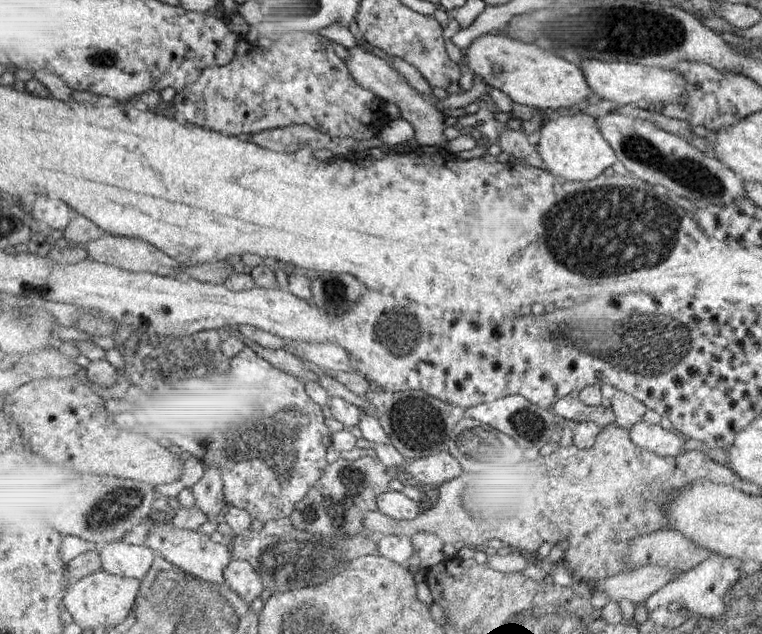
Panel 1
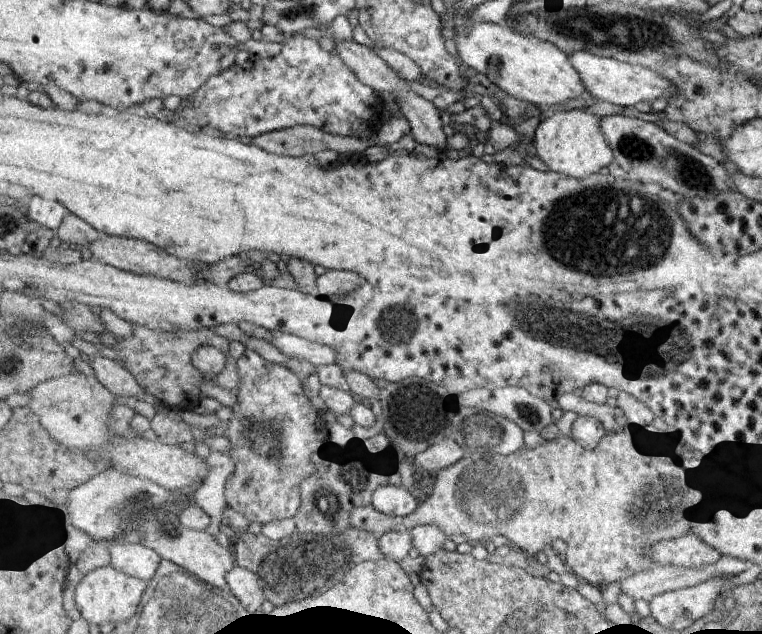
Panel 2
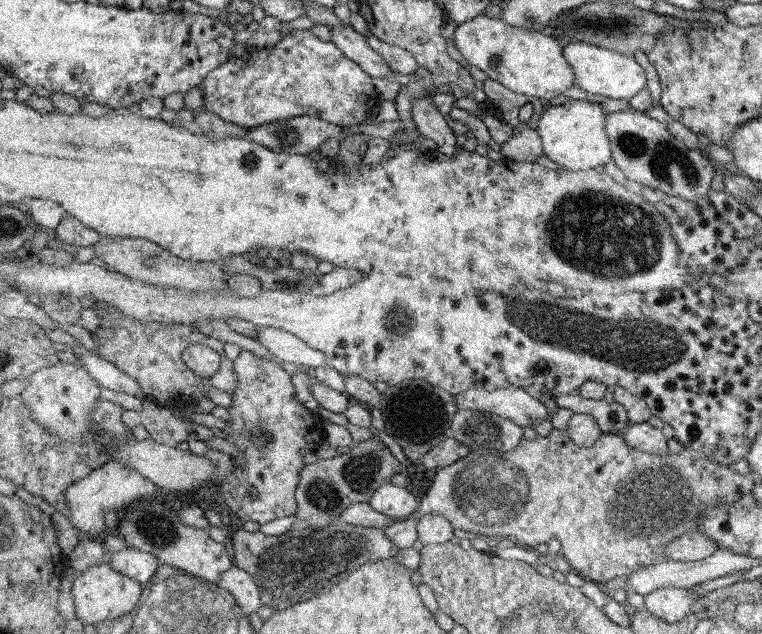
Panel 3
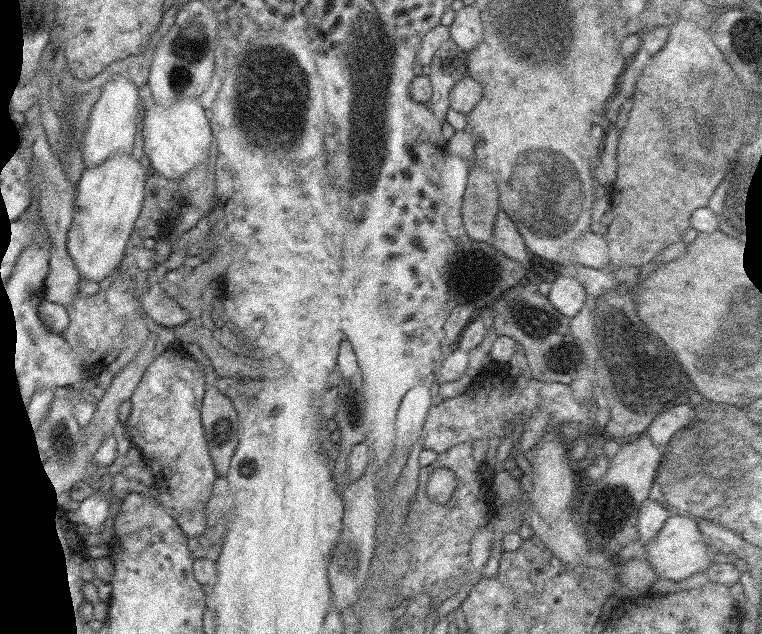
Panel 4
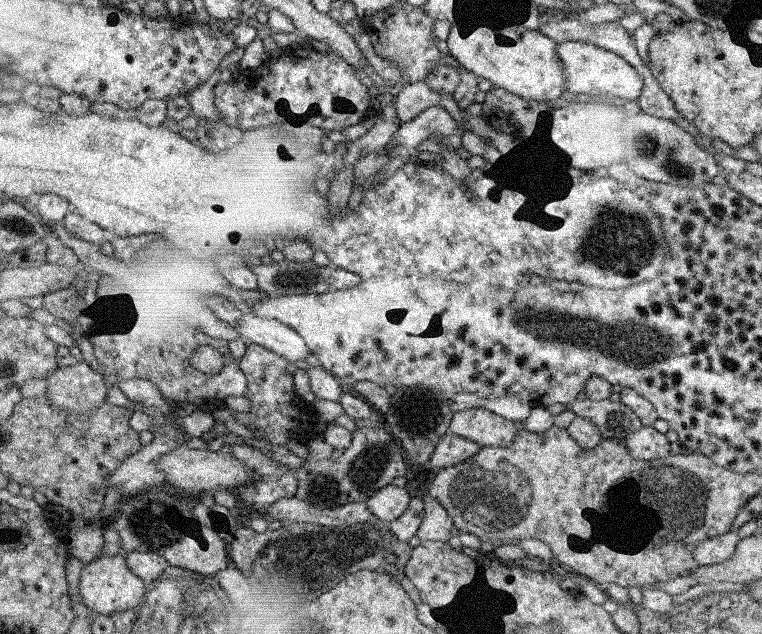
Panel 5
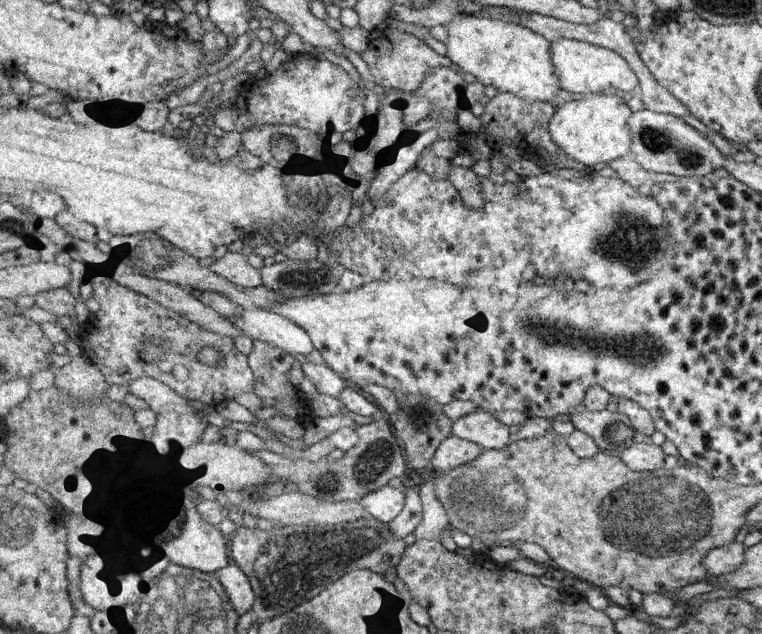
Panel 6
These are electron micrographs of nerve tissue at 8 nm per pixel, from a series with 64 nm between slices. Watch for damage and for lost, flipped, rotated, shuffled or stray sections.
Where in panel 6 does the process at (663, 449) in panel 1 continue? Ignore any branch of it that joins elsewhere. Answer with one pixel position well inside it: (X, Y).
(646, 457)

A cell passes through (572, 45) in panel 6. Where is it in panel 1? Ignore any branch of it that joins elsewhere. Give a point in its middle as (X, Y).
(626, 82)

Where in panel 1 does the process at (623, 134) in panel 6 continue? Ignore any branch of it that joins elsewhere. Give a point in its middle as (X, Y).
(573, 147)

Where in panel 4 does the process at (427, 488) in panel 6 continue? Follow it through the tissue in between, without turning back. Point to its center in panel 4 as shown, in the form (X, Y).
(591, 250)

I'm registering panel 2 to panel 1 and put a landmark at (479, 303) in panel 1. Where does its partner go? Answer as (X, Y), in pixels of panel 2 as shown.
(474, 296)

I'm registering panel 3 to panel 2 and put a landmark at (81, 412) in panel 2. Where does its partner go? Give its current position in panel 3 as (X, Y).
(70, 406)

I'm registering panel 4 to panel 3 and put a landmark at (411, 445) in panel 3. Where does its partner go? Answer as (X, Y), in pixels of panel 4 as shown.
(506, 279)

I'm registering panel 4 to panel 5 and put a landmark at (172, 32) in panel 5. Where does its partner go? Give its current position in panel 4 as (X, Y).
(126, 552)

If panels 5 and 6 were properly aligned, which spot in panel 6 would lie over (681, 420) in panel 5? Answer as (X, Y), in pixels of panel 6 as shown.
(679, 433)

